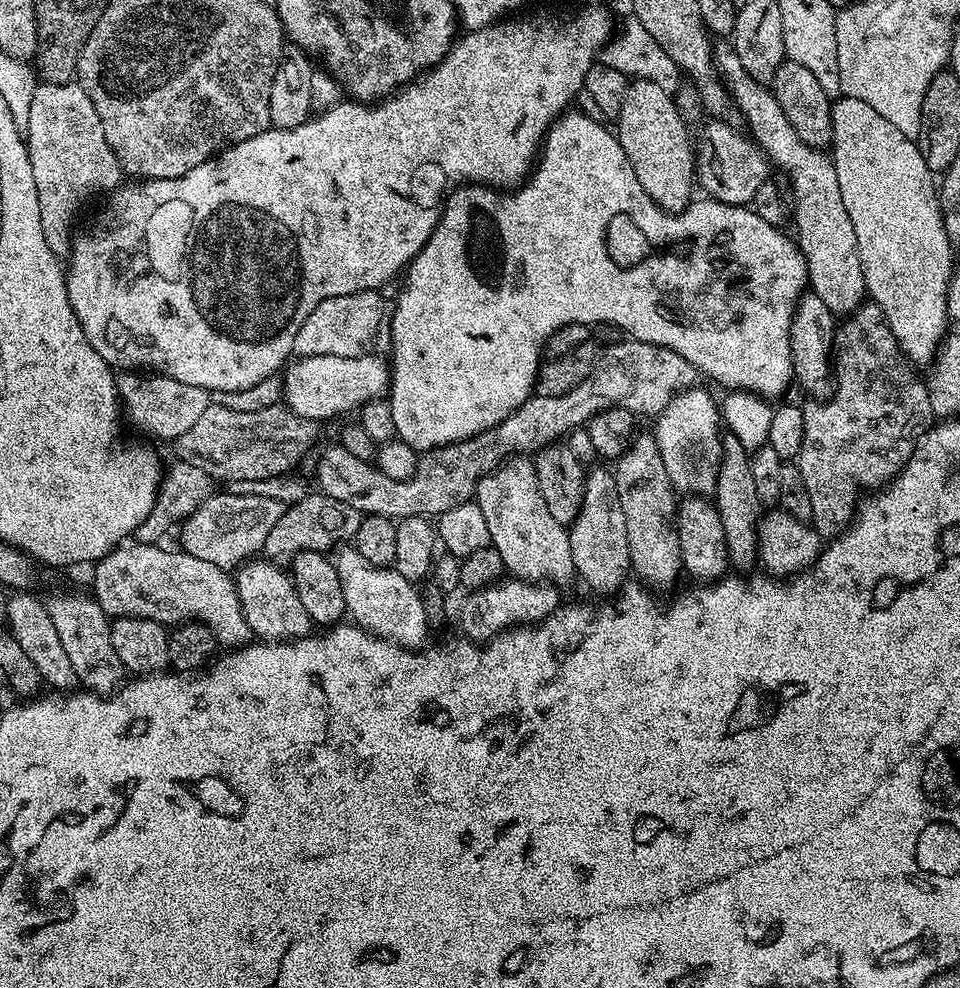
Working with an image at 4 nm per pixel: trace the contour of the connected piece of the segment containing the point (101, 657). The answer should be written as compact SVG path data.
M64 592L53 600L49 599L47 605L50 622L54 622L54 631L58 633L66 655L70 657L77 681L90 692L115 692L125 679L126 669L118 654L114 654L114 642L110 638L112 620L104 613L102 606L98 606L98 602L91 595L79 596L76 592Z

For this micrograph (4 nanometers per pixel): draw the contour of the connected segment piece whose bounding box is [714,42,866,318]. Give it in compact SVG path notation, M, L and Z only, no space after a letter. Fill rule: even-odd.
M717 43L714 59L724 87L732 95L743 123L748 123L747 131L751 139L759 144L775 167L777 164L788 175L792 183L792 204L796 207L794 239L800 254L808 263L811 295L822 298L822 302L826 302L828 309L837 317L848 316L865 303L866 289L862 262L858 258L858 238L854 238L854 226L850 222L850 214L846 214L842 190L838 190L838 174L832 165L831 155L827 151L806 146L806 142L798 138L794 126L790 126L790 118L782 114L782 106L769 85L759 84L750 78L750 74L746 74L746 66L742 66L731 43Z

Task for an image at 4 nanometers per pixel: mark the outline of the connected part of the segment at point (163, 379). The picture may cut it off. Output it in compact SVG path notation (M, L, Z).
M136 370L121 371L116 378L116 389L123 411L127 419L128 416L132 419L133 426L156 440L168 442L175 442L179 436L186 434L210 403L210 393L202 386L186 386L186 382L178 382L169 376L141 374Z

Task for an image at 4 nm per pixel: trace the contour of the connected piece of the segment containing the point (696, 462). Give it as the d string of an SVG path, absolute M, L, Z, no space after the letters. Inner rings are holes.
M703 386L688 388L667 404L655 417L654 435L658 454L670 474L670 482L677 493L711 497L716 490L720 446L722 443L722 417L715 400Z

